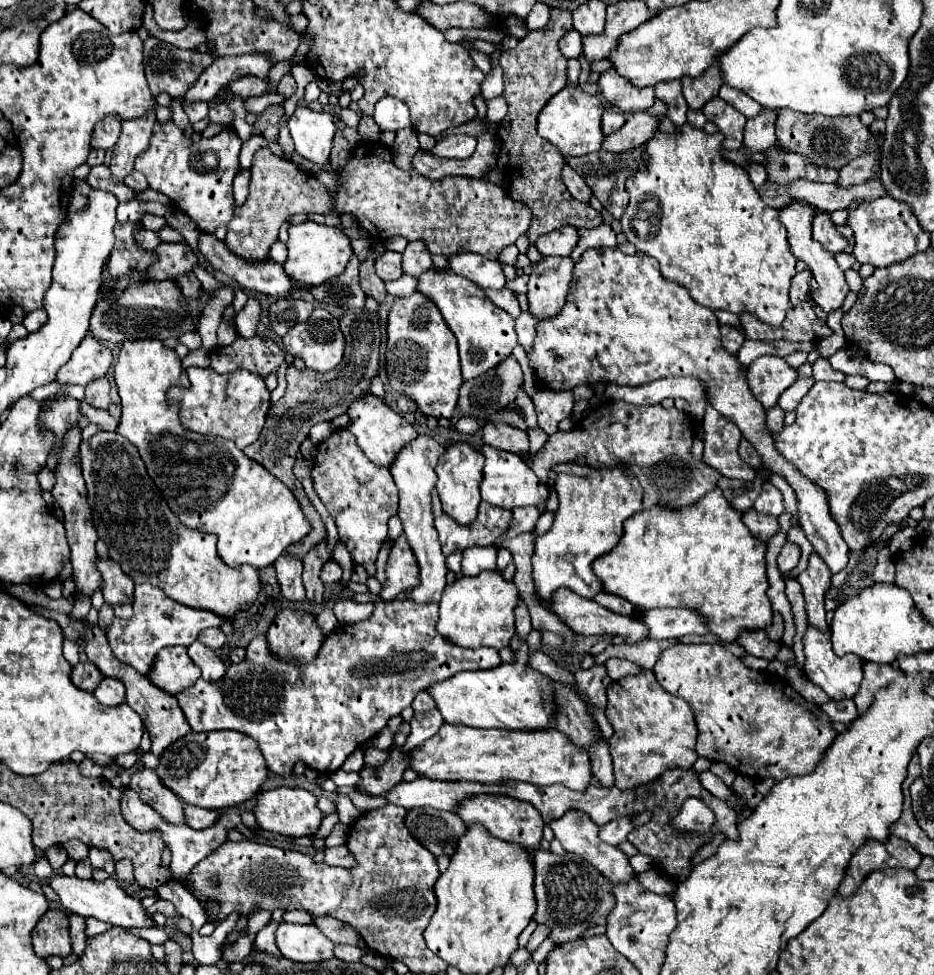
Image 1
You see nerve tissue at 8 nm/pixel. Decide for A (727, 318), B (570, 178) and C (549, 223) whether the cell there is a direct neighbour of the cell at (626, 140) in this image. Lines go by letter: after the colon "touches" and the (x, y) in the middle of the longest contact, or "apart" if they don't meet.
A: apart
B: apart
C: apart

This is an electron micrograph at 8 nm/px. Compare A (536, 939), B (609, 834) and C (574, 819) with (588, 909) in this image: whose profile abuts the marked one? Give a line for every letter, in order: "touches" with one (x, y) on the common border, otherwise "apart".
A: touches (546, 926)
B: apart
C: touches (591, 865)

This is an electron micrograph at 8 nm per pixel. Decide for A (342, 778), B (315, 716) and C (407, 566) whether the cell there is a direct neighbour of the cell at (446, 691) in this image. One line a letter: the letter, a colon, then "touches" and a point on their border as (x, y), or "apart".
A: apart
B: touches (465, 670)
C: apart

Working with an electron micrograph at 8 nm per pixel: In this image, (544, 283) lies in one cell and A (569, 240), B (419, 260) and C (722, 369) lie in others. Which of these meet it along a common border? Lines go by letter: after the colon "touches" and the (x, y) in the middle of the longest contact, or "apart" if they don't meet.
A: touches (556, 257)
B: apart
C: touches (565, 298)

